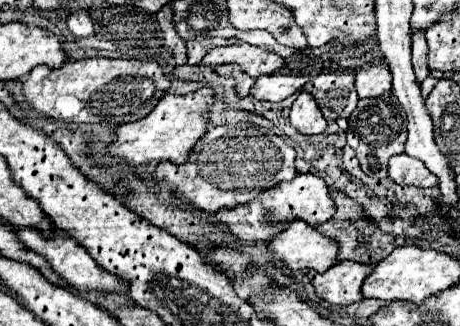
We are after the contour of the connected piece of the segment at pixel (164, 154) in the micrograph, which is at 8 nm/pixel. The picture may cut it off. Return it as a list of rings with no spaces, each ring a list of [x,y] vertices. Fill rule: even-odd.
[[[201,88],[191,94],[175,96],[175,94],[165,94],[161,102],[147,114],[145,118],[131,122],[131,124],[121,124],[115,130],[113,142],[107,144],[103,154],[115,156],[131,166],[143,164],[143,162],[173,162],[173,164],[183,164],[197,142],[207,130],[208,116],[213,104],[213,90],[211,88]]]

